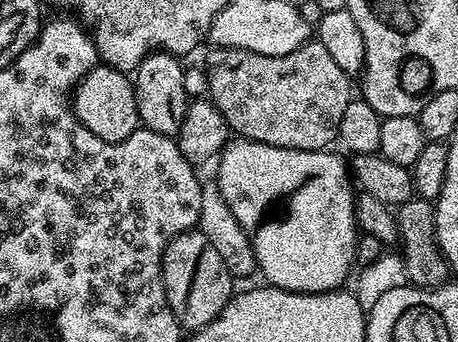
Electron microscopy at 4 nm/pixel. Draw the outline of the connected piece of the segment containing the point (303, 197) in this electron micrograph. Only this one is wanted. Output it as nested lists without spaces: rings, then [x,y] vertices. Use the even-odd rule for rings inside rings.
[[[236,137],[224,146],[215,168],[218,189],[252,243],[259,274],[264,274],[271,286],[303,295],[317,295],[343,288],[347,284],[344,282],[356,263],[358,224],[357,192],[354,190],[349,164],[345,160],[343,163],[332,149],[282,149],[253,139]]]

